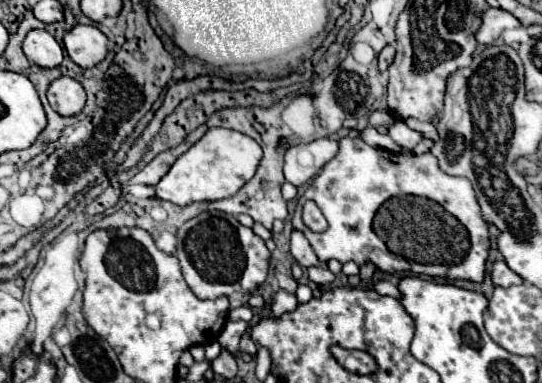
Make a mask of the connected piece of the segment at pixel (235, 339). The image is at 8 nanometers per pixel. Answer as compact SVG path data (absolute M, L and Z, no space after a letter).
M228 321L226 327L224 327L224 331L218 337L218 343L222 345L222 349L228 349L232 355L236 355L240 337L244 333L248 333L248 329L250 329L250 325L244 323L244 321Z

